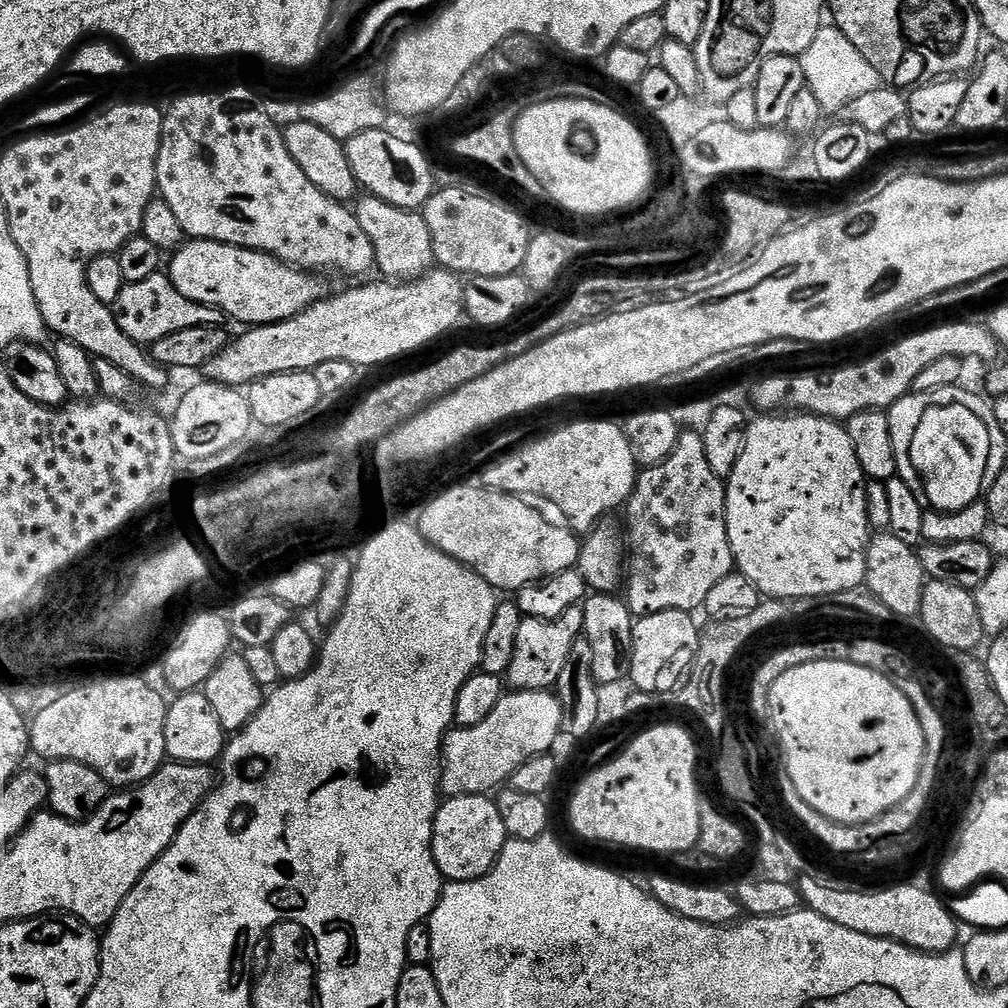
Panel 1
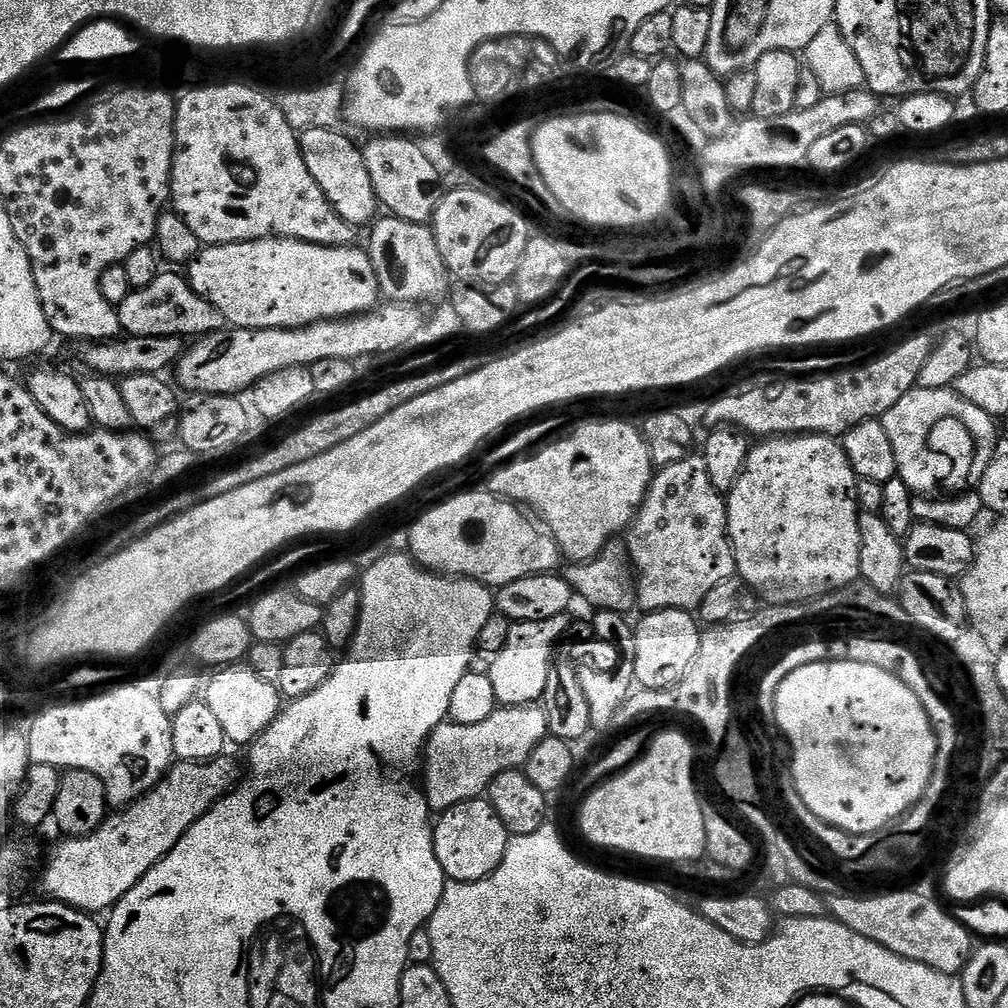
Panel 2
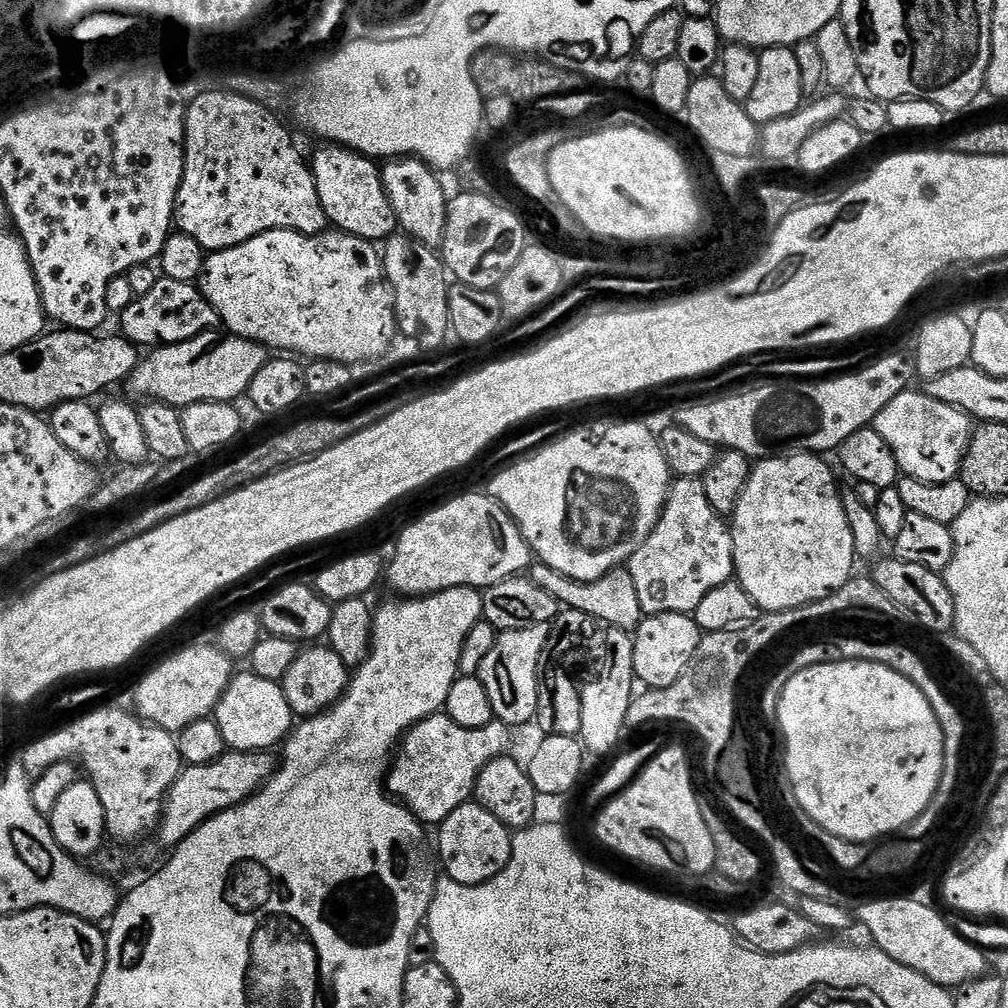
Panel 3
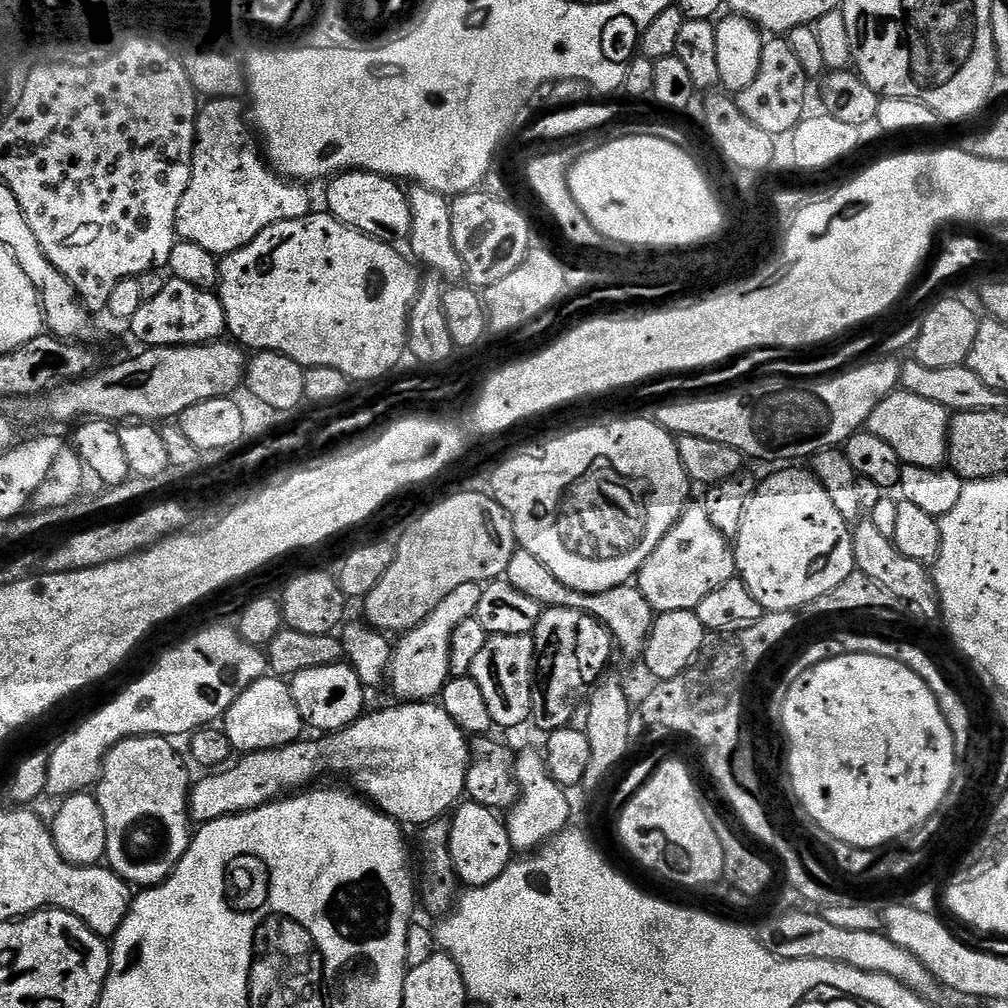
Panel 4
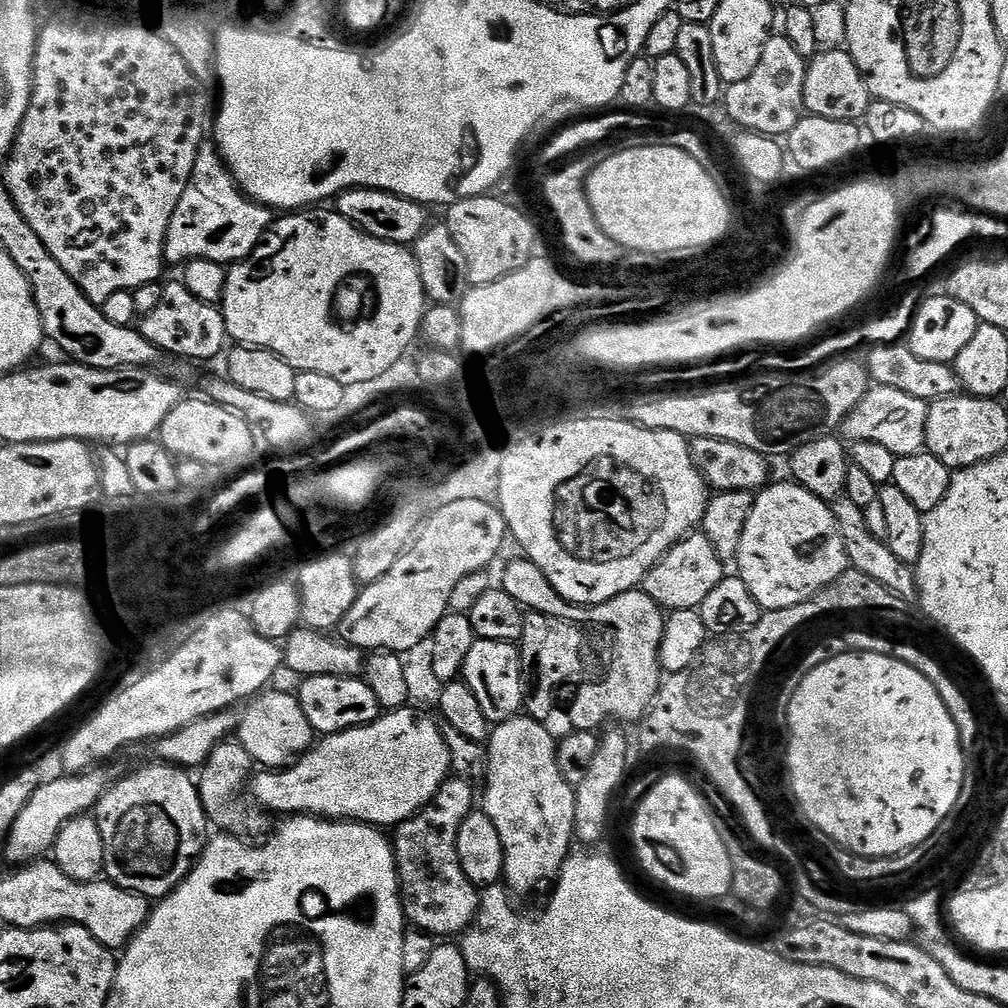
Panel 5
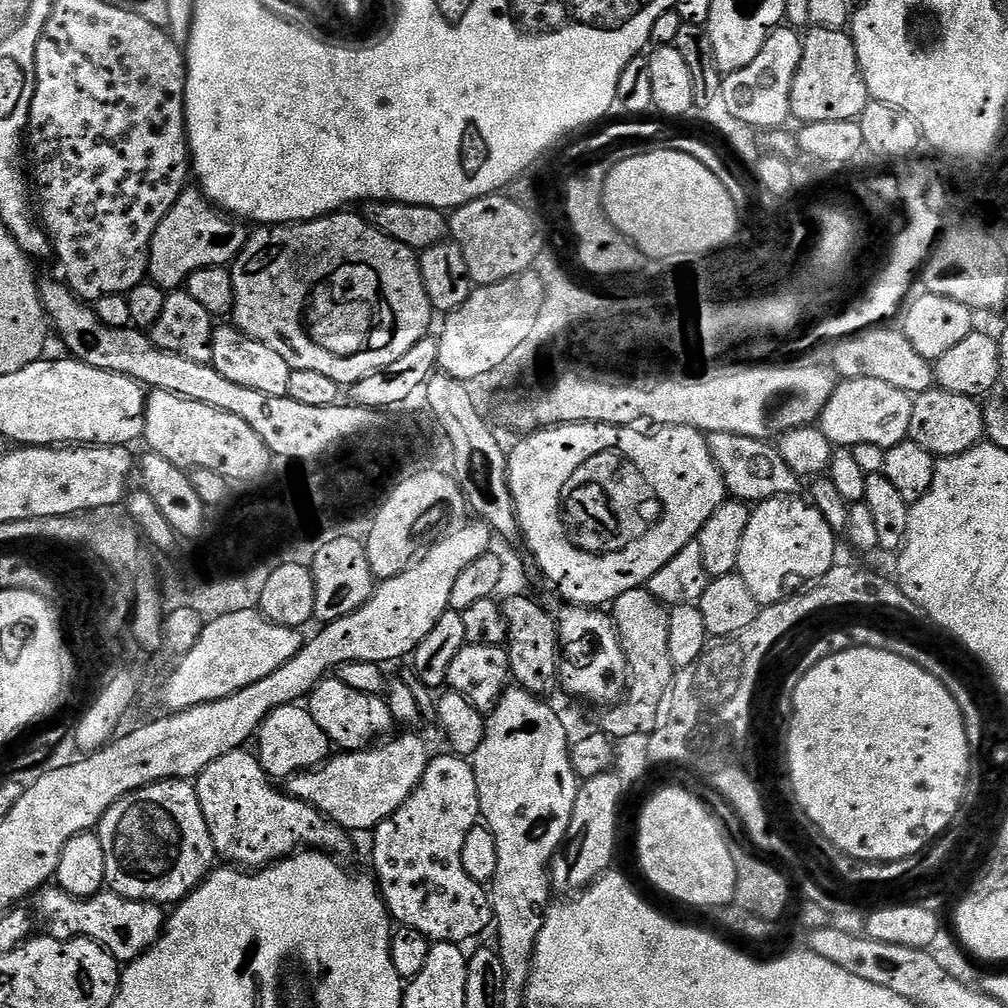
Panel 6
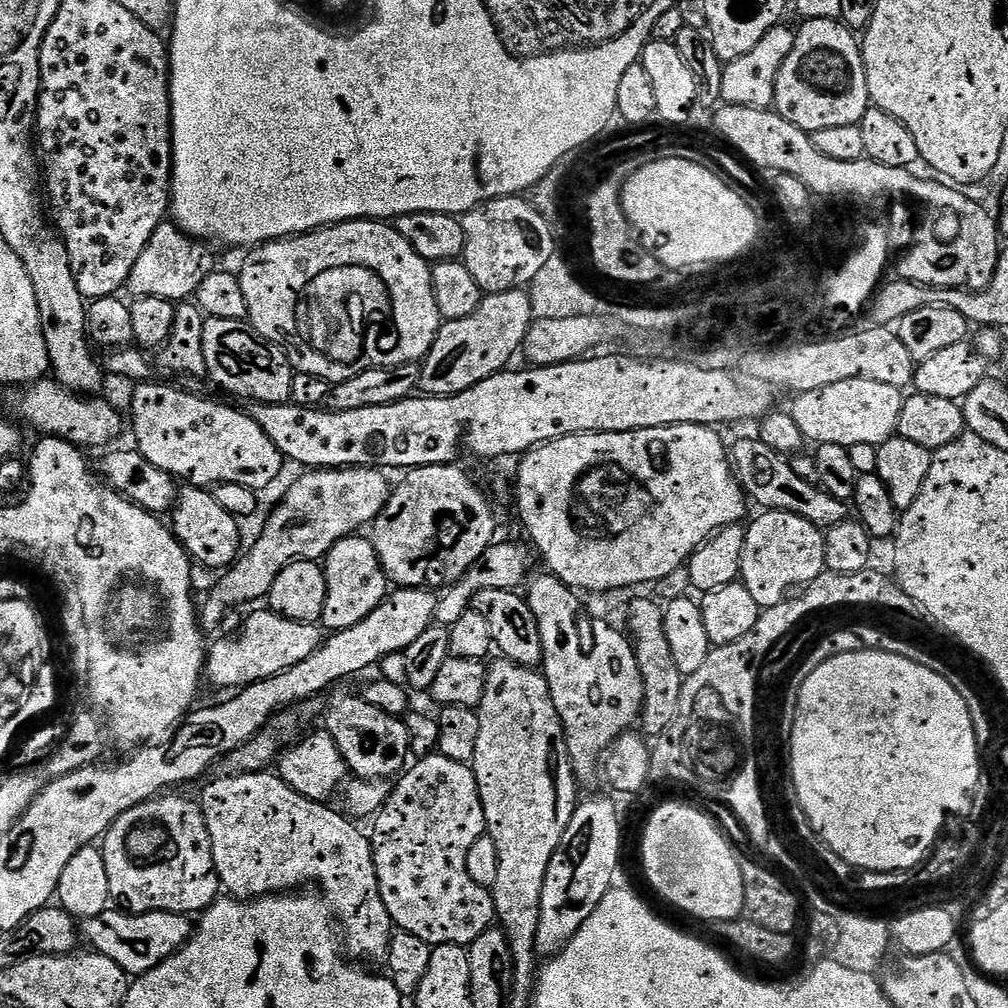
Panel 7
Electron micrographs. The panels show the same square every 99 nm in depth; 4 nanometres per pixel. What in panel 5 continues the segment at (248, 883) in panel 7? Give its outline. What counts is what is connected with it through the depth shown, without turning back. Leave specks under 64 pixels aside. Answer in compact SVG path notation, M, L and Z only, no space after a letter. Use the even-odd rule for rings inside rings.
M225 742L212 751L210 758L199 769L198 787L202 806L209 821L215 827L216 824L220 827L217 829L228 834L247 834L249 837L256 838L259 837L256 835L267 826L269 817L259 807L247 808L246 805L240 804L240 795L243 792L245 795L246 785L249 783L253 768L252 759L246 754L246 750L240 743ZM244 832L249 832L249 834Z

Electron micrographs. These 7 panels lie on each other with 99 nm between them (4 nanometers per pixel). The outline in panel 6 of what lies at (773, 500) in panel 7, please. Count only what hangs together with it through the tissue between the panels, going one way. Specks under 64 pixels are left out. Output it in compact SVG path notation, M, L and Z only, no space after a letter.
M713 432L707 437L712 463L718 466L720 479L724 481L727 495L734 500L759 502L773 500L779 496L796 496L801 477L783 461L777 445L767 440L746 438L742 434Z

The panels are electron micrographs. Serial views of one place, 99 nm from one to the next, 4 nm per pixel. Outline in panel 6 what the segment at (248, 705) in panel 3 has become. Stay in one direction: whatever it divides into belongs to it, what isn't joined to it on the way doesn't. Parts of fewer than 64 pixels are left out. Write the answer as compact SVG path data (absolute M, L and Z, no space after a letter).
M299 703L278 706L262 722L262 726L254 737L255 755L261 766L273 781L287 781L298 772L310 772L313 768L320 767L329 759L330 741L328 735L314 722L314 718L308 713L307 707Z

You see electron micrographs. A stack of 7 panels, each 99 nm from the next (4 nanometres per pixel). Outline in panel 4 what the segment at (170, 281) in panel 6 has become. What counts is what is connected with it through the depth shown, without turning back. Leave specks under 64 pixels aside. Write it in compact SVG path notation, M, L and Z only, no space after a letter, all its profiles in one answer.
M229 98L229 99L209 99L207 101L207 103L204 104L204 105L206 105L205 108L203 105L203 107L201 107L199 109L199 111L197 111L197 114L196 114L196 145L194 146L194 150L192 151L192 173L190 174L190 186L186 186L186 194L182 194L182 202L178 202L178 214L176 215L176 235L177 235L177 237L179 237L180 240L185 240L186 242L190 242L194 246L202 246L202 250L210 250L218 258L223 258L223 257L229 256L230 253L236 252L239 248L245 248L245 246L247 244L249 244L249 242L251 242L251 240L253 240L254 238L258 238L258 234L262 234L262 230L266 230L267 228L269 228L270 226L274 226L278 222L286 222L287 220L297 220L298 218L302 218L303 216L309 215L309 213L311 213L314 208L314 205L312 205L311 198L308 197L307 190L304 189L307 187L305 187L305 185L303 183L293 182L293 181L281 176L279 172L273 170L270 167L267 159L265 159L265 157L262 155L261 149L258 147L257 137L254 135L253 129L250 127L249 121L246 119L246 116L245 116L246 121L244 121L244 116L242 113L240 113L239 106L236 105L235 103L237 103L237 101L232 98Z

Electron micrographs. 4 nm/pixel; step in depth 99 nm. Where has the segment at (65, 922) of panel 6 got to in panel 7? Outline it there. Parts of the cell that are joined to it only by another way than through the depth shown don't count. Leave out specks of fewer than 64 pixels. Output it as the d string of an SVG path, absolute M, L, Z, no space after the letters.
M109 910L98 914L94 918L83 921L82 936L85 941L89 940L91 947L101 952L110 962L118 962L122 970L127 972L129 977L135 978L154 970L166 958L170 958L175 952L188 943L194 931L194 924L187 915L179 912L130 912L127 910Z

